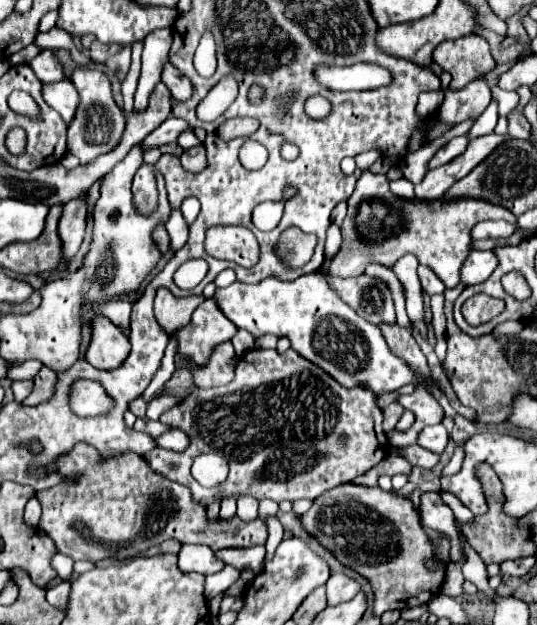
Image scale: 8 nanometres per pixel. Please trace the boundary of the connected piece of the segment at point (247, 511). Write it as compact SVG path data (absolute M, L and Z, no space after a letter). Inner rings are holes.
M241 495L237 499L237 515L245 521L251 521L257 517L257 507L259 507L259 501L251 495Z

